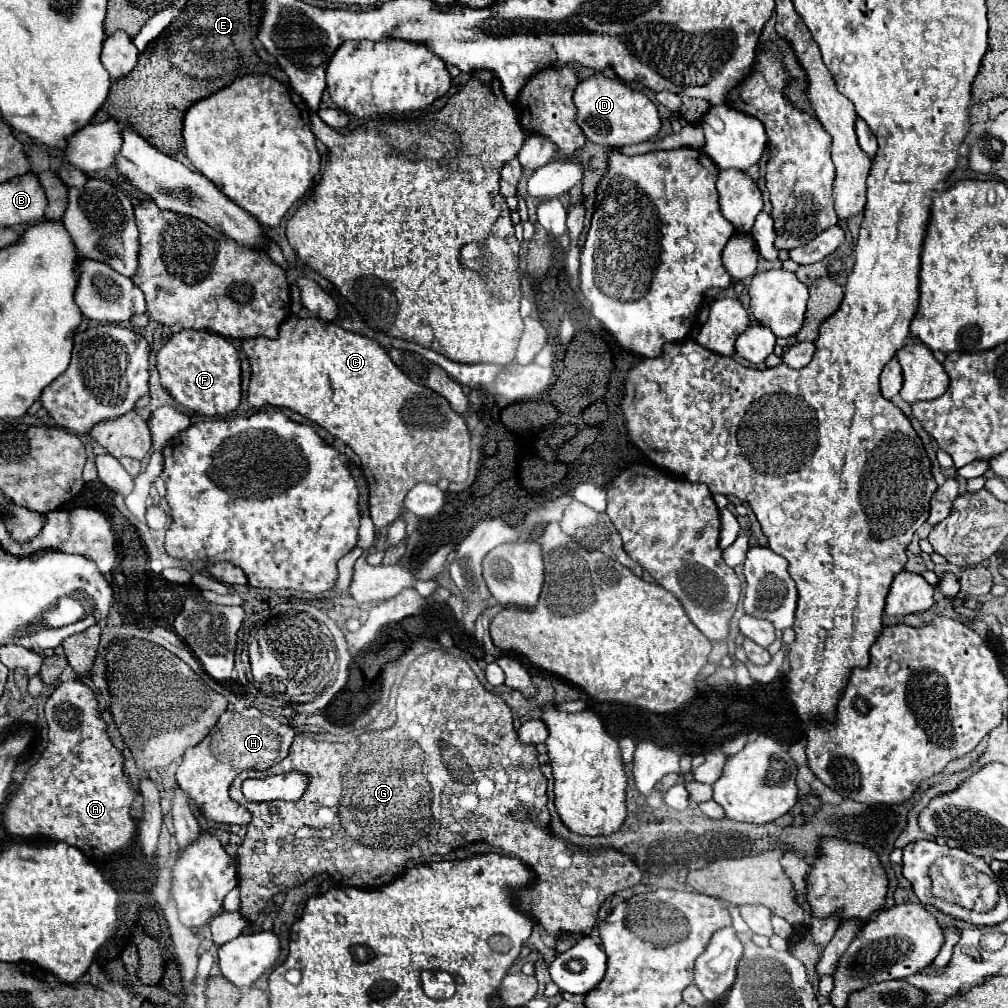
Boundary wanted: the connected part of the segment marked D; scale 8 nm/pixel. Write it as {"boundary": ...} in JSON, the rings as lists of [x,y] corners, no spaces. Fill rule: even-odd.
{"boundary":[[[593,74],[581,80],[575,86],[573,102],[577,106],[575,122],[583,130],[585,138],[605,148],[621,148],[625,144],[639,144],[651,140],[661,128],[657,106],[645,94],[625,86],[617,78]]]}

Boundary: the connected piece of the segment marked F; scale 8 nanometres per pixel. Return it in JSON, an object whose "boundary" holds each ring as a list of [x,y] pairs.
{"boundary":[[[181,330],[157,354],[161,386],[185,408],[201,416],[225,416],[241,402],[241,358],[237,348],[207,330]]]}

